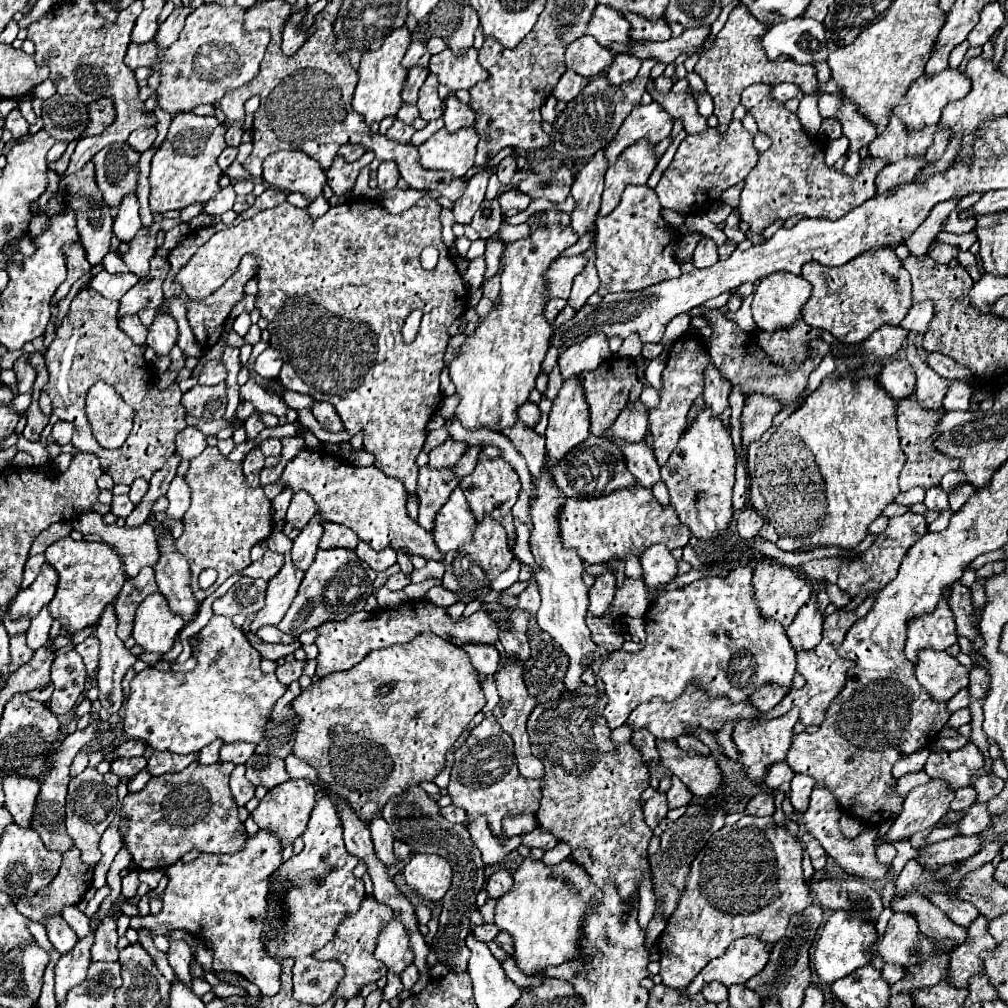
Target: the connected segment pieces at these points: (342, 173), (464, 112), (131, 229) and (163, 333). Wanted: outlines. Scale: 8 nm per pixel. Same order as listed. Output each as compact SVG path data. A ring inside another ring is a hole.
M365 152L357 162L343 162L341 156L335 158L333 166L329 168L327 172L327 184L331 186L331 190L335 192L335 196L343 196L343 194L349 194L355 186L355 180L359 176L359 172L371 164L373 160L373 152Z
M449 96L449 98L447 98L447 104L445 104L443 120L445 120L445 130L457 132L457 130L461 130L461 128L473 126L475 114L473 114L473 110L471 110L467 104L459 102L455 96Z
M129 194L123 198L119 212L115 216L115 226L113 234L119 238L119 242L131 242L133 236L141 230L141 220L139 220L139 202L135 194Z
M165 314L165 316L157 316L149 328L149 334L147 334L147 344L155 350L155 354L159 358L163 356L169 356L171 348L177 344L177 324L175 320Z

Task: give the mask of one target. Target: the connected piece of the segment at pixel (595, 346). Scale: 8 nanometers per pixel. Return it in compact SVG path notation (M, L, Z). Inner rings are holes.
M593 334L585 338L581 344L569 346L559 356L559 370L561 370L563 380L567 380L583 372L593 372L607 358L611 358L607 338L601 338L601 334Z

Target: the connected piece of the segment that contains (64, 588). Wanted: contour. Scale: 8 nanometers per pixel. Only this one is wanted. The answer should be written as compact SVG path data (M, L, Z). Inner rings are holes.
M71 536L53 542L45 550L45 564L53 566L59 574L57 594L49 604L49 614L61 622L67 634L77 634L99 622L105 606L113 602L125 584L125 568L119 554L105 542L77 542Z

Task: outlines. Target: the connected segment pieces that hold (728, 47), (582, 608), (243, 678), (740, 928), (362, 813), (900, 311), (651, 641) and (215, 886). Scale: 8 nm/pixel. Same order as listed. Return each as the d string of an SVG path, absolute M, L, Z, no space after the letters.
M743 4L735 6L723 30L715 36L713 48L707 50L695 64L695 72L703 78L707 92L711 94L715 102L715 116L719 118L719 126L717 126L719 130L727 130L729 120L733 120L733 110L741 102L741 92L751 84L793 82L805 94L813 94L817 90L815 68L811 64L797 64L793 58L777 58L777 60L765 58L765 52L761 50L761 46L757 46L759 26L765 26L765 24L757 22L757 19L749 14L749 10Z
M543 474L533 482L537 486L537 498L531 502L531 520L533 520L531 552L535 556L535 562L539 564L539 572L535 574L535 580L539 584L539 594L541 594L541 608L537 612L537 622L541 630L547 632L569 656L565 688L573 692L583 684L581 676L589 668L587 662L593 658L593 652L597 650L595 642L591 640L591 632L585 624L589 594L581 580L583 560L577 556L575 550L563 548L561 540L557 538L557 510L561 510L561 502L565 500L565 494L561 494L559 488L551 482L549 474Z
M213 616L209 624L197 634L201 640L199 650L193 652L197 658L197 668L191 672L161 672L155 668L145 668L131 682L131 696L127 700L123 730L129 738L137 738L153 746L155 750L169 750L177 754L199 752L213 740L223 740L223 744L251 742L259 744L265 738L265 726L273 712L277 700L285 694L287 686L279 682L275 672L261 672L261 654L249 644L247 634L233 626L225 616Z
M743 816L737 824L723 826L695 856L677 908L657 940L657 950L661 954L659 974L663 984L675 990L687 986L701 968L705 968L713 958L725 954L737 938L755 936L765 944L777 944L785 934L791 916L805 910L811 902L811 890L803 880L801 870L801 844L785 828L777 826L773 816Z
M423 632L419 636L415 636L411 642L407 644L393 644L389 648L379 648L379 650L373 650L369 652L359 664L355 664L351 670L343 670L343 672L335 672L335 674L329 674L317 682L313 682L307 690L301 692L299 698L295 698L293 702L293 710L299 718L297 726L295 726L295 744L293 744L293 756L305 760L309 766L313 766L317 770L317 786L331 798L331 800L347 800L351 810L365 822L369 824L369 820L375 816L375 814L381 814L385 804L403 794L405 790L409 790L409 786L413 784L419 784L423 780L433 780L443 768L445 768L445 756L447 752L453 748L453 744L457 742L459 734L467 728L467 724L471 722L471 718L485 706L485 694L483 694L483 688L481 688L481 682L479 682L479 674L477 670L473 668L471 660L469 660L469 654L459 648L459 646L453 646L451 642L431 634L431 632Z
M891 248L869 250L837 268L807 262L801 276L813 284L813 294L803 306L803 320L831 332L843 344L863 342L883 324L899 324L913 304L909 272Z
M737 566L737 570L731 570L725 578L713 576L703 578L691 583L691 586L665 592L663 596L657 596L643 620L645 620L645 632L647 640L641 652L615 651L601 666L601 680L605 682L609 704L605 708L605 718L609 728L619 728L625 724L629 714L643 702L649 702L651 698L663 698L665 702L673 702L679 698L689 684L701 686L707 696L729 698L731 704L745 702L755 690L767 686L767 684L779 684L787 692L793 690L793 674L795 674L795 652L789 646L789 638L785 634L785 628L777 622L763 620L761 614L755 608L753 602L753 586L751 586L751 568L749 566Z
M259 830L255 838L247 838L247 844L237 854L201 854L189 864L183 864L181 860L167 868L169 874L169 894L163 894L163 910L153 916L133 916L131 928L145 930L151 936L165 934L167 930L181 928L189 934L195 934L197 938L213 942L213 970L215 972L241 972L249 982L253 982L263 996L273 996L281 990L281 964L273 962L261 942L261 922L267 912L267 894L269 894L269 876L273 870L281 866L281 842L273 838L273 834Z

